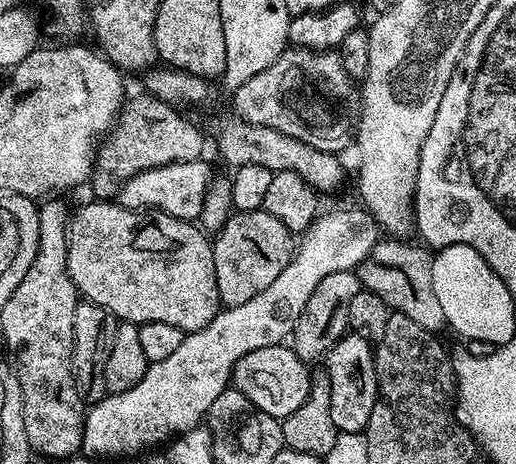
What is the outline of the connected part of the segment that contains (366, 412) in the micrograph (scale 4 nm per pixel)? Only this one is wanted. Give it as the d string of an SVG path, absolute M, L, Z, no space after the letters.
M348 332L332 344L325 357L325 368L331 384L331 414L336 430L339 433L363 433L369 423L369 415L373 415L373 403L377 399L375 350L372 342Z

